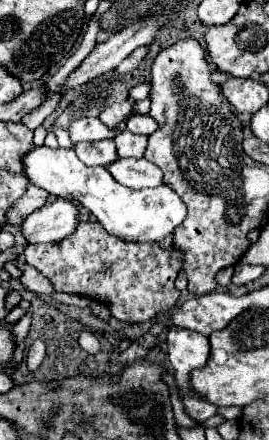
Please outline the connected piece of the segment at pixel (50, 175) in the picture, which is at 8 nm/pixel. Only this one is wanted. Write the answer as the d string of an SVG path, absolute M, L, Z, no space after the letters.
M47 145L33 147L29 153L23 155L23 171L33 185L43 187L63 199L79 201L97 217L97 221L109 235L119 237L123 241L159 243L161 239L171 235L175 227L185 221L187 215L185 203L175 191L171 191L171 187L159 185L155 189L133 191L129 187L119 185L105 167L85 165L73 149L51 149Z

